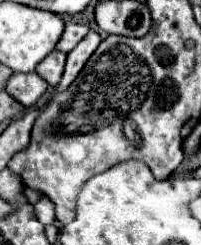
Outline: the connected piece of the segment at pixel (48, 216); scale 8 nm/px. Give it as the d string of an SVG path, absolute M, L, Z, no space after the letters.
M43 197L43 199L35 205L35 213L37 213L37 219L39 219L43 225L55 223L55 207L53 207L53 203L51 203L47 197Z

